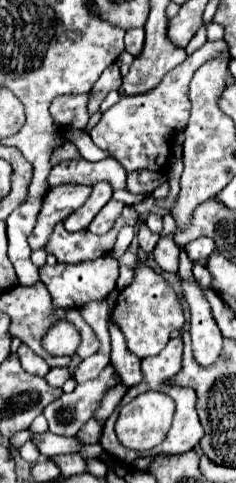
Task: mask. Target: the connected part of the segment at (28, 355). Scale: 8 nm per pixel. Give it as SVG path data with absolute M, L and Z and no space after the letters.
M25 344L19 348L19 360L21 360L21 366L31 372L31 374L37 374L37 376L45 376L49 372L49 366L45 364L43 358L39 358L37 354L33 354Z

